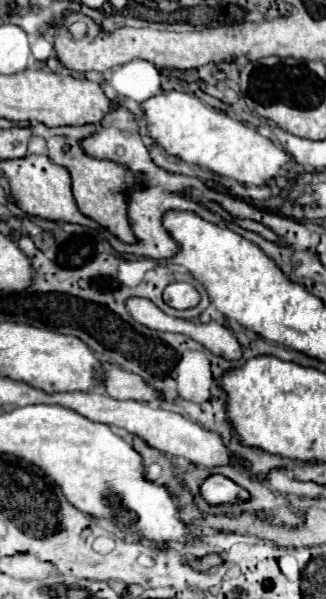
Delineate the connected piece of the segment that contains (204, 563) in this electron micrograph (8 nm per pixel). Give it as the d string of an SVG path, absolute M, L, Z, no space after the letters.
M210 554L210 556L204 556L204 558L200 558L200 560L194 560L194 562L190 562L194 568L200 568L200 570L208 570L208 568L212 568L212 566L218 566L222 560L216 556L216 554Z

